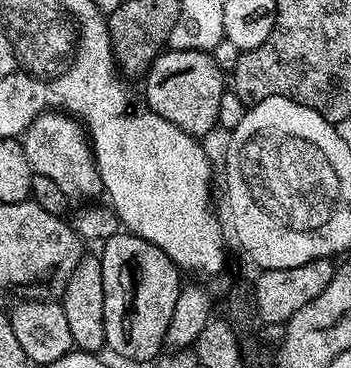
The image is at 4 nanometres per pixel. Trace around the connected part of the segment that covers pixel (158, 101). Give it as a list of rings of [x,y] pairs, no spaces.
[[[163,50],[146,70],[146,103],[164,121],[172,121],[184,133],[203,137],[215,130],[220,113],[220,97],[227,90],[224,73],[216,65],[213,54],[204,51]]]

